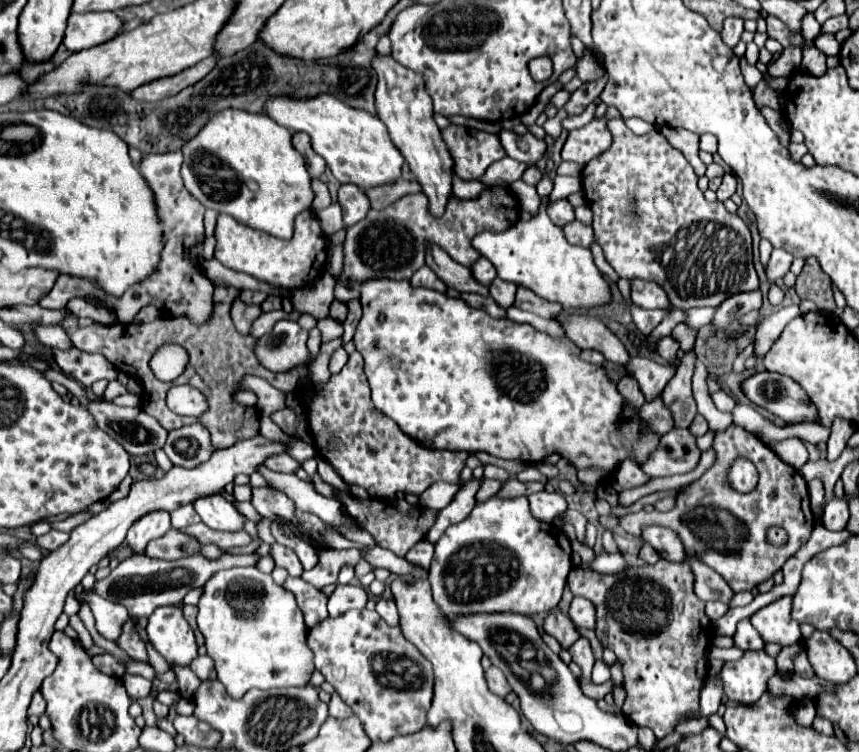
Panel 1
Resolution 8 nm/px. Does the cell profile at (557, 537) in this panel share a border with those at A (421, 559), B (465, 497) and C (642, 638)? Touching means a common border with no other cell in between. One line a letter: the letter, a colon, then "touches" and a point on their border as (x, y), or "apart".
A: touches (433, 557)
B: touches (456, 523)
C: touches (568, 575)

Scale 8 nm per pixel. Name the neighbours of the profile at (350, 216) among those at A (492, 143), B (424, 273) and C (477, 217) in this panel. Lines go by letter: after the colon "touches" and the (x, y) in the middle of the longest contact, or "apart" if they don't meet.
A: apart
B: apart
C: touches (359, 221)

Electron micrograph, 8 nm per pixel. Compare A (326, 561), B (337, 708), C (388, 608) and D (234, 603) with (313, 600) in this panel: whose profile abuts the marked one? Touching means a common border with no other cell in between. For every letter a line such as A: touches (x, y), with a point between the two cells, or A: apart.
A: touches (310, 583)
B: apart
C: apart
D: touches (296, 604)

